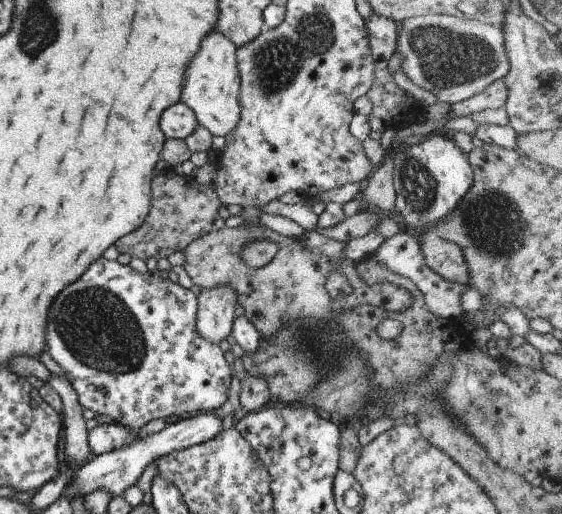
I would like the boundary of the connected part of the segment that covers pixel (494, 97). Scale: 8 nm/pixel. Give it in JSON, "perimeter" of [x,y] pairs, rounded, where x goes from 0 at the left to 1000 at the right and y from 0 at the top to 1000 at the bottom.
{"perimeter":[[[893,154],[875,158],[856,181],[847,181],[822,196],[799,202],[810,228],[831,226],[859,212],[886,212],[900,196],[900,163]]]}

